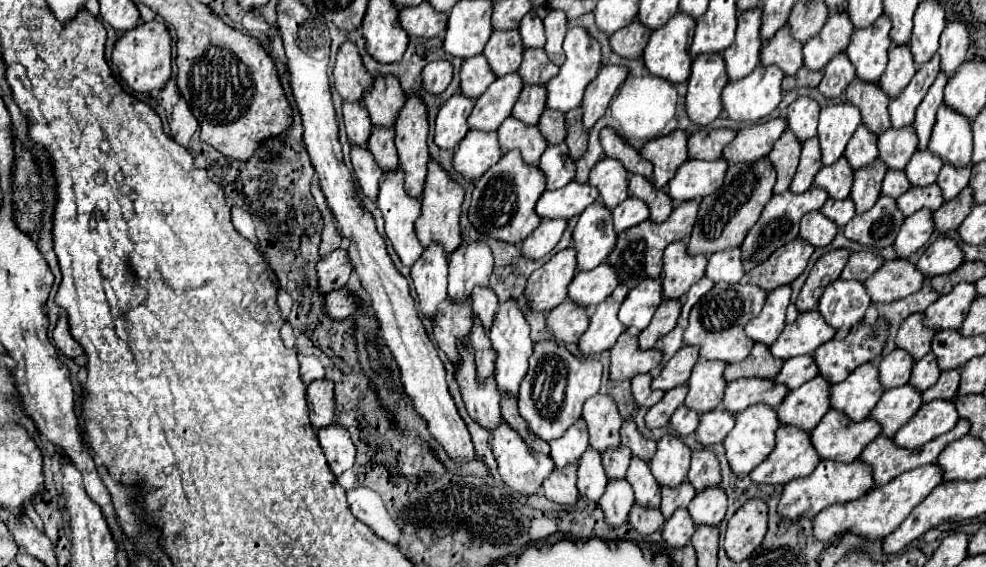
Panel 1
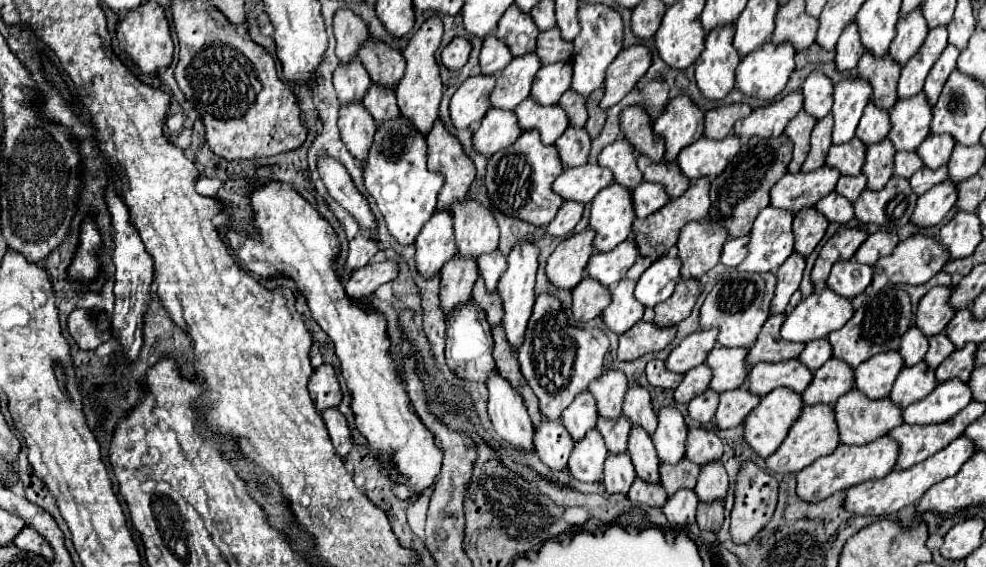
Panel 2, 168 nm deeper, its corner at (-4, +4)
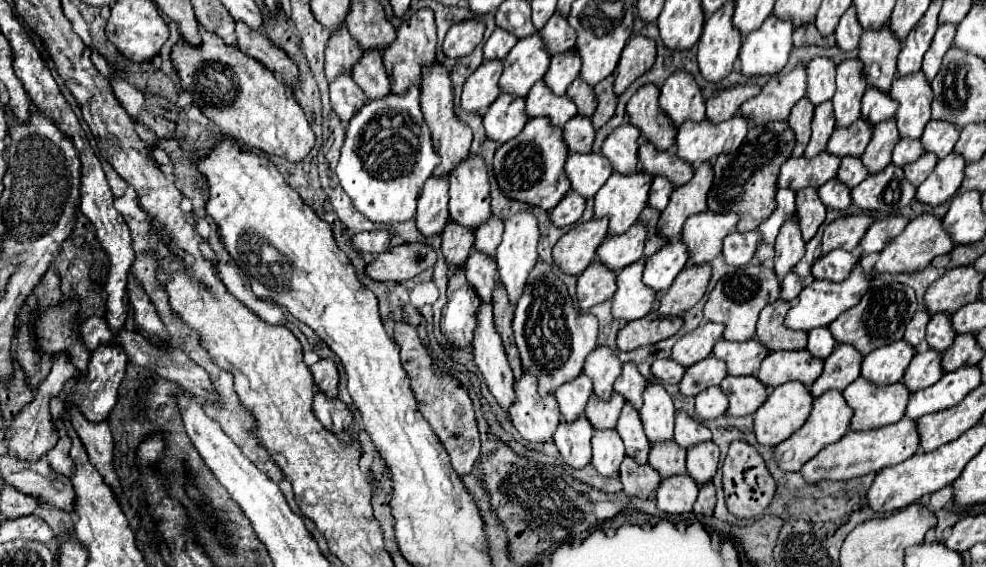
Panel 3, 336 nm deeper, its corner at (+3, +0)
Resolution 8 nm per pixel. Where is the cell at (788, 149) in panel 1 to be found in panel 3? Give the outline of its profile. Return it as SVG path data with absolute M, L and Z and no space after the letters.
M802 97L794 107L792 113L788 117L788 123L796 135L796 147L794 147L794 157L802 157L804 149L808 145L810 139L810 123L812 123L812 115L814 115L814 105L810 103L808 97Z

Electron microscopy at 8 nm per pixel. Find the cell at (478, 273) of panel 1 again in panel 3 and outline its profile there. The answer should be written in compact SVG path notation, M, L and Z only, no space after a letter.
M468 155L450 173L450 215L472 231L490 217L490 179L482 155Z

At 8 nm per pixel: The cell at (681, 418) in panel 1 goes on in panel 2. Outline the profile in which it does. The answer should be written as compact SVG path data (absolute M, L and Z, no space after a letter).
M705 391L701 393L699 397L695 397L689 405L687 405L687 411L689 411L689 417L697 423L709 423L715 415L715 409L717 409L717 403L719 403L719 395L713 393L713 391Z

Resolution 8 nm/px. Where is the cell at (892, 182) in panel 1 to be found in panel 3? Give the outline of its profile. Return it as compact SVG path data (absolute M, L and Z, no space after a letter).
M902 137L892 153L892 163L896 163L898 167L904 167L906 163L912 163L914 159L918 159L924 153L922 141L920 139L906 139Z

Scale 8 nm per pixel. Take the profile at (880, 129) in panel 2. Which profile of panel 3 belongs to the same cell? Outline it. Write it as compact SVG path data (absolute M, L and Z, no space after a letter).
M866 87L866 93L862 97L862 117L868 119L872 125L894 117L896 109L898 103L890 99L890 93L880 91L876 87Z

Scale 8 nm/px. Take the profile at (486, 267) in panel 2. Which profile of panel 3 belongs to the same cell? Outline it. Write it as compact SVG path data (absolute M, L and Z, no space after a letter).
M490 215L490 217L478 227L474 247L476 247L478 251L484 251L484 253L488 253L488 255L494 255L500 239L502 239L502 231L504 231L504 219Z

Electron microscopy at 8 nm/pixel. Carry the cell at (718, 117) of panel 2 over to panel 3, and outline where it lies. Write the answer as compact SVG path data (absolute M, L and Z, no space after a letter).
M732 85L728 89L720 89L706 101L706 117L712 123L730 119L736 115L740 105L746 99L758 95L758 91L760 91L758 85Z

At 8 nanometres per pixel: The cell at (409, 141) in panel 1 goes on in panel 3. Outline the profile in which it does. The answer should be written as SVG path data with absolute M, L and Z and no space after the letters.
M418 9L410 19L402 21L402 25L396 31L396 39L384 49L384 67L386 67L386 71L390 71L388 75L390 75L390 85L392 85L392 91L394 93L402 93L402 91L406 91L408 85L414 85L414 83L418 83L418 87L420 87L420 81L422 81L422 65L434 61L434 49L436 49L436 23L434 23L434 13L432 13L432 9Z

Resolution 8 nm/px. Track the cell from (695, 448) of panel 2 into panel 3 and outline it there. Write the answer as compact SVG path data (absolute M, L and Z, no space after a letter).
M676 411L674 441L680 447L688 449L688 447L692 447L692 443L704 443L704 441L710 441L710 439L712 439L712 433L702 421L696 421L686 411Z

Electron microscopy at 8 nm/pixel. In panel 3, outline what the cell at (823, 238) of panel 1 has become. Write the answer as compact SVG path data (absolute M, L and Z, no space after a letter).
M836 177L820 187L820 199L826 201L826 207L846 209L850 205L850 187L840 183Z

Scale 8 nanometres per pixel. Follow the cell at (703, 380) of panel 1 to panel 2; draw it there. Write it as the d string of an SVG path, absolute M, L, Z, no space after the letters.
M713 347L707 357L707 365L713 371L709 381L709 389L715 393L725 393L739 389L745 383L749 369L745 367L747 349L729 349L729 347Z

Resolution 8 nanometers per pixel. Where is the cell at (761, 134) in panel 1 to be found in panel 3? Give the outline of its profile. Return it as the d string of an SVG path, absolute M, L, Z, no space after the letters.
M796 65L790 73L772 77L754 99L748 99L748 101L740 107L740 113L742 113L742 115L748 115L750 125L768 123L768 121L774 121L774 119L788 119L790 109L792 109L804 95L806 95L806 67L804 67L804 65Z

